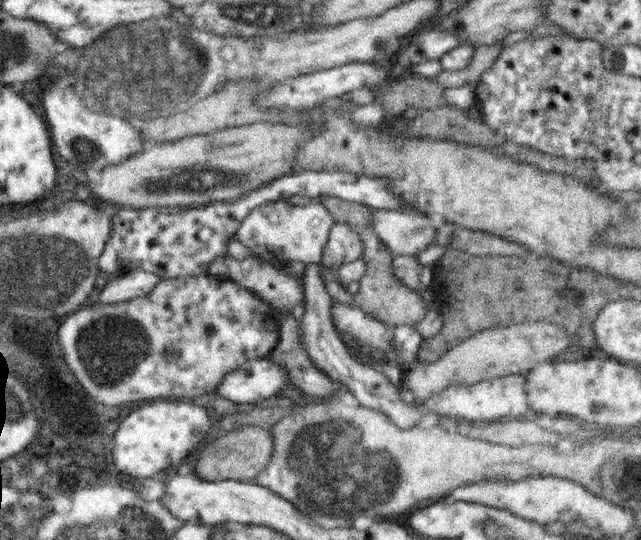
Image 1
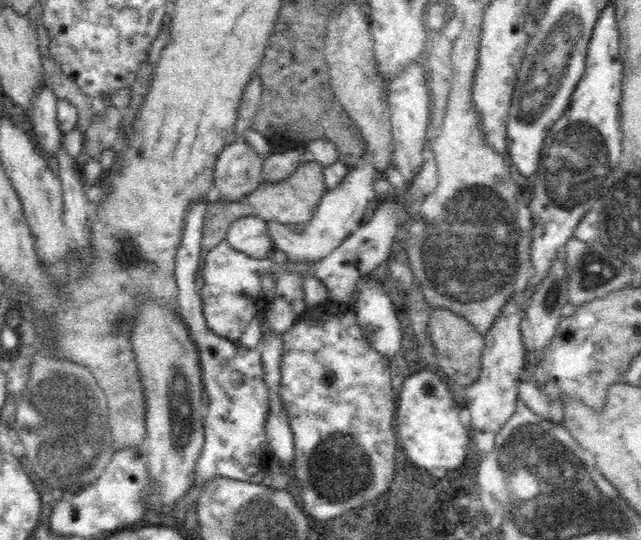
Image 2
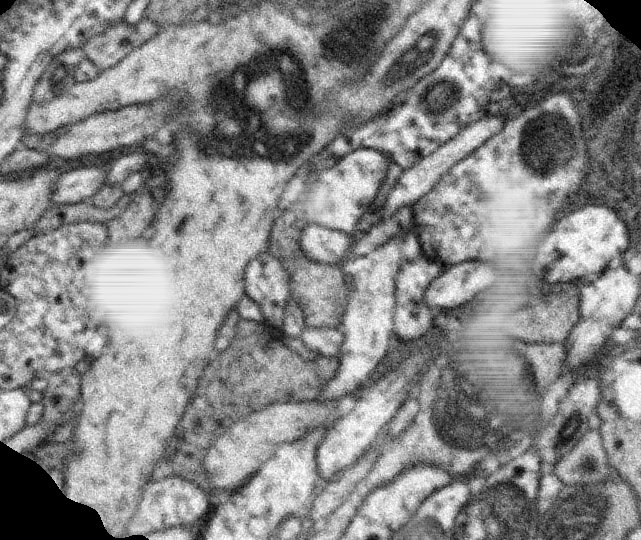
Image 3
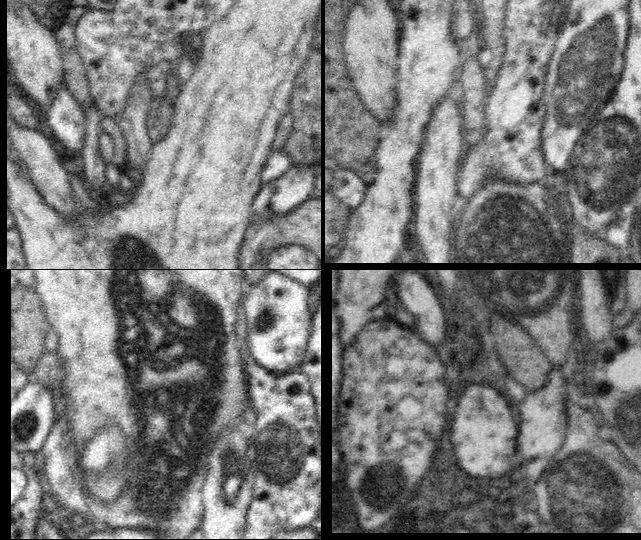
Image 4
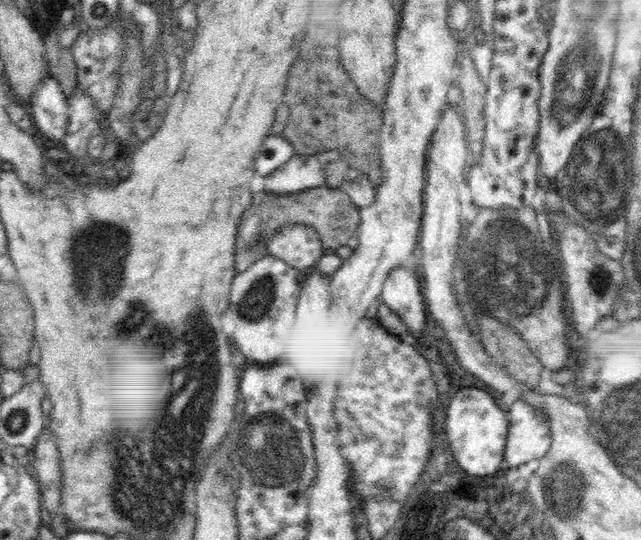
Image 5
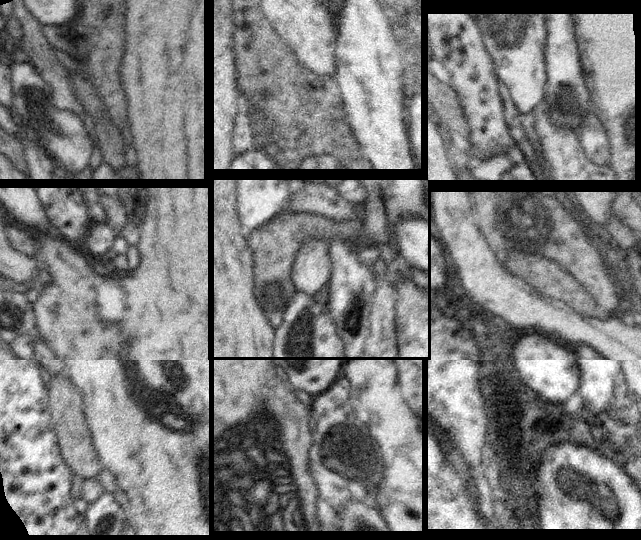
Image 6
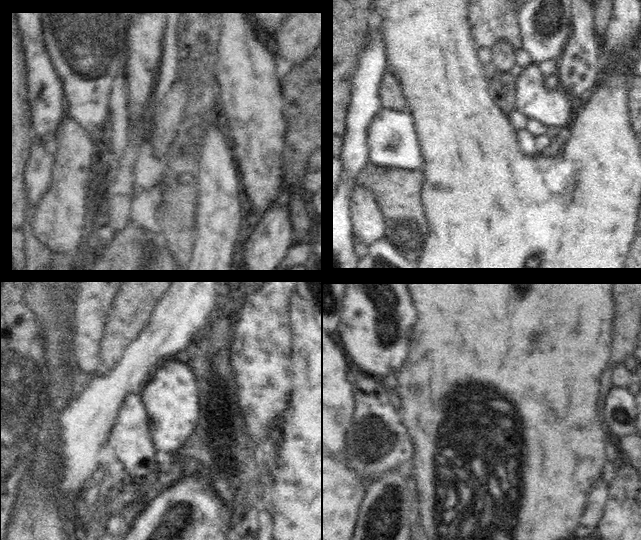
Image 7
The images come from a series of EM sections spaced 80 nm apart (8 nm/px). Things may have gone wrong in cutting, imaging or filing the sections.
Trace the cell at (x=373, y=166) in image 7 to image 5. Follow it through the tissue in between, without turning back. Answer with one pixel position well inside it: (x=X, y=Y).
(x=331, y=213)

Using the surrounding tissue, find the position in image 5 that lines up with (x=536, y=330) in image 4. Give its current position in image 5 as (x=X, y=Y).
(x=522, y=336)

